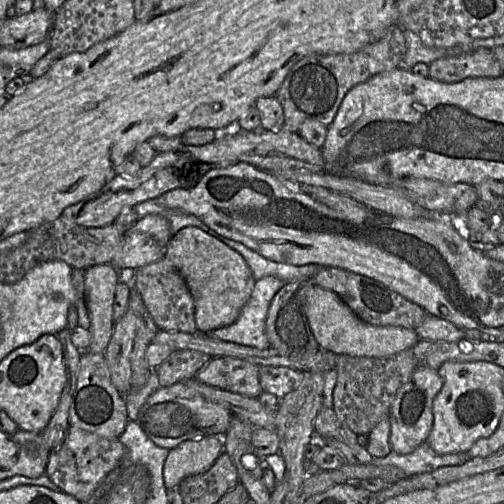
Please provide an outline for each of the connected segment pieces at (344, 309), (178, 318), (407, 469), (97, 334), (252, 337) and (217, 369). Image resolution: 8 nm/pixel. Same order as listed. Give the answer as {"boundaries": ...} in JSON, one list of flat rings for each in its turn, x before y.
{"boundaries":[[[313,285,306,297,309,325,320,348,336,355,387,357,412,348,419,337,414,329,399,326,375,326,359,319,334,292]],[[169,260,151,263,136,270,132,284,141,294,144,304,159,330,196,333,195,304,180,273]],[[426,441,418,446,413,452,409,454,398,454,395,451,391,450,390,453,381,458,373,457,372,462,370,464,376,466,395,466,400,468,403,472,405,472,408,476,418,473,424,472,432,472,443,466,456,466,461,465,466,461,462,461,460,458,460,453,451,453,451,454,438,454,436,453]],[[101,264,85,270,85,301,89,311,91,342,87,351,104,353,114,330,113,305,118,285,117,269]],[[265,276,255,282,251,297,231,325,206,332,216,339,267,350,270,343,266,334,266,319,276,293,285,285,277,277]],[[213,357,194,378,207,385,247,397,258,398,263,392,259,366,243,359]]]}

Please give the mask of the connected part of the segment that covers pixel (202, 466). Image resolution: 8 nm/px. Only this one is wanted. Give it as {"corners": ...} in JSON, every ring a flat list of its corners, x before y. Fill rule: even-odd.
{"corners":[[205,436,179,444,169,451,164,463,166,489,179,488,184,478,208,471,223,451,221,436]]}

